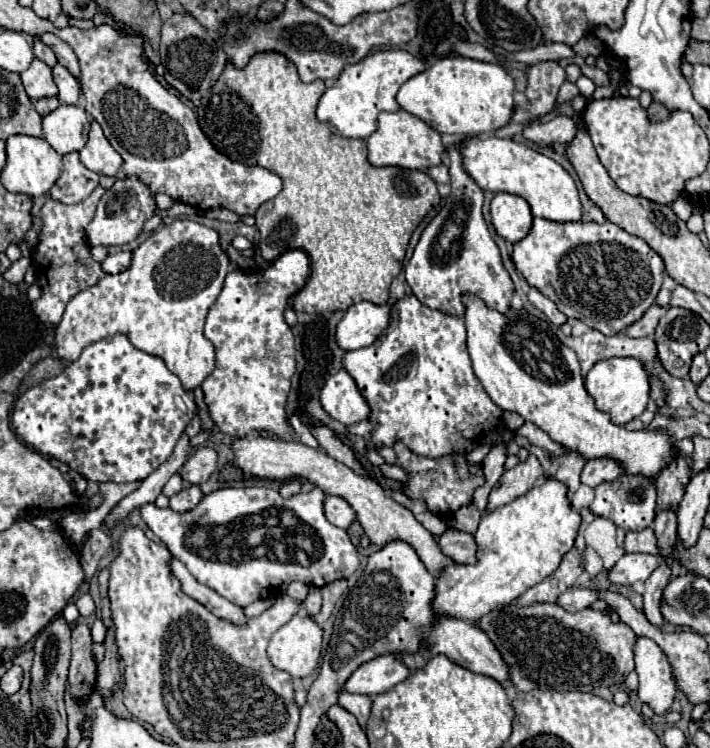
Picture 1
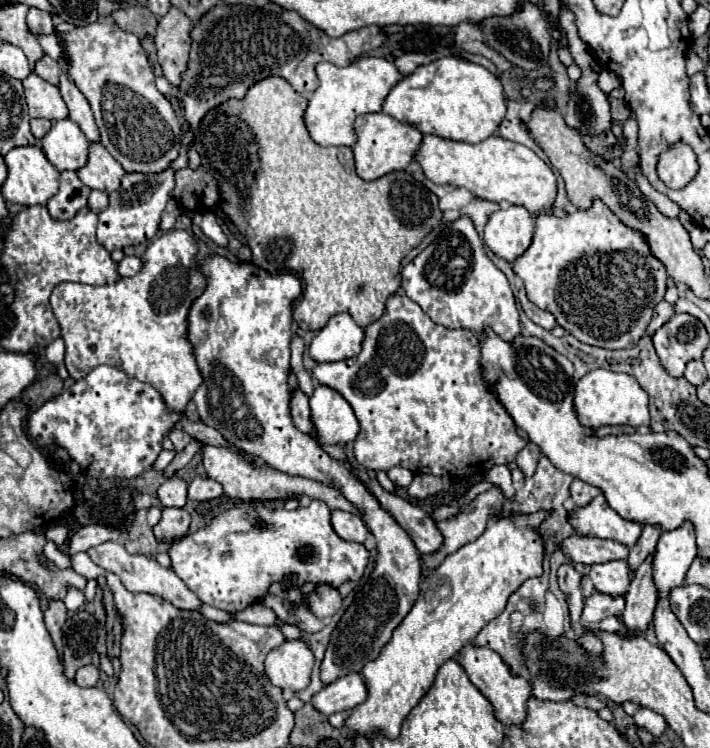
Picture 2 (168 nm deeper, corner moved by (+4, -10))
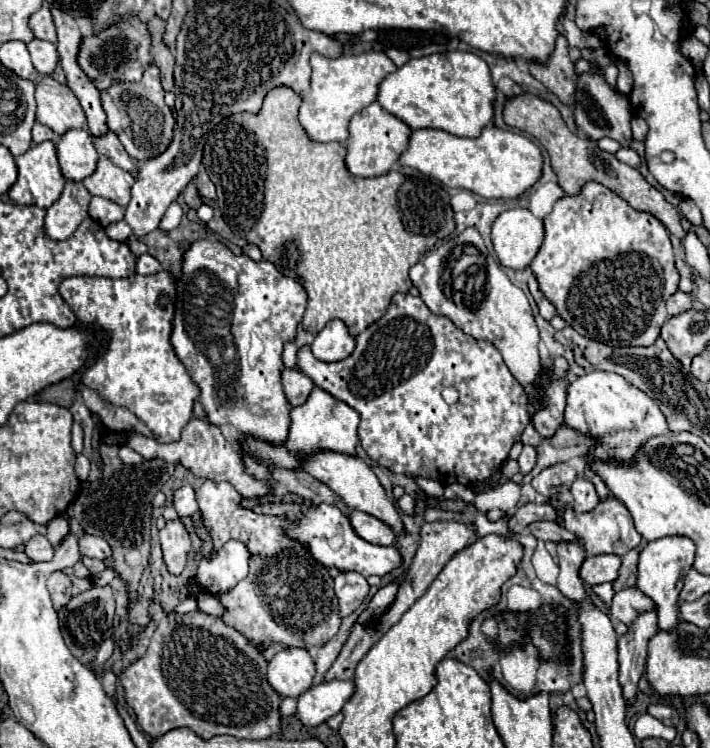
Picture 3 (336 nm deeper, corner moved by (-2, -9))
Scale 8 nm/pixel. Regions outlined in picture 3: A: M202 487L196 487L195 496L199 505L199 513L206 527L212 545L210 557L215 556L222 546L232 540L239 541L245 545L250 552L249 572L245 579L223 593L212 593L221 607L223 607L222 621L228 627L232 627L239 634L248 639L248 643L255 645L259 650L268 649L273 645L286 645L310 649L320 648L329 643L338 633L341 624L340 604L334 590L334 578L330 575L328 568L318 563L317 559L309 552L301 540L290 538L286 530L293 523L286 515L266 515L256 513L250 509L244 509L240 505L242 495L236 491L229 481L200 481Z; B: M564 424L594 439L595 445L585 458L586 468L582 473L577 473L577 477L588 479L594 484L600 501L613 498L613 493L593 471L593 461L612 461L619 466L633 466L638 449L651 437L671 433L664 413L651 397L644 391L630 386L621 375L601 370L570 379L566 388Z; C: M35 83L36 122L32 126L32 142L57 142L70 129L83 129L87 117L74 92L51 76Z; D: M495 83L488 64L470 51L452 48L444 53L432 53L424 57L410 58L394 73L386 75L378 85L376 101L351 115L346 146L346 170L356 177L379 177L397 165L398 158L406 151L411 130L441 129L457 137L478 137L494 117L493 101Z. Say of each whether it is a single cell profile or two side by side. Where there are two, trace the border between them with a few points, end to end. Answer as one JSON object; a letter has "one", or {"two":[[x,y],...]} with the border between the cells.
{"A":"one","B":"one","C":{"two":[[36,122],[45,124],[57,137]]},"D":{"two":[[375,101],[385,110],[397,116],[411,129]]}}

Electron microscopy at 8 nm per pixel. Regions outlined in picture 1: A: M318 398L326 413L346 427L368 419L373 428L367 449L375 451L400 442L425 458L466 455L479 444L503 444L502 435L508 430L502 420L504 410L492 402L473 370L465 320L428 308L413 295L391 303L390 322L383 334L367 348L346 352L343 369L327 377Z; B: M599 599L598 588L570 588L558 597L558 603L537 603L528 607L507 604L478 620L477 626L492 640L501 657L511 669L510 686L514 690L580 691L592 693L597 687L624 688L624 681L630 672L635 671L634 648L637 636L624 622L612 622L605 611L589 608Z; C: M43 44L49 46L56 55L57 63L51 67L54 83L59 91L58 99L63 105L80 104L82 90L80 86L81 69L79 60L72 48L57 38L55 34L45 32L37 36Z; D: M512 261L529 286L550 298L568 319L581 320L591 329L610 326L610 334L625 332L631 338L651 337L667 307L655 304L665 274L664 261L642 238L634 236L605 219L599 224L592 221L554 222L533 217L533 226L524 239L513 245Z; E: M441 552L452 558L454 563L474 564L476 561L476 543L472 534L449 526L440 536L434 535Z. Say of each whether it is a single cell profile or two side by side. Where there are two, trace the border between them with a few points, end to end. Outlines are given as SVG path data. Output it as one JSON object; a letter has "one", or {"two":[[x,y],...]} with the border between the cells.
{"A":{"two":[[343,368],[353,379],[355,386],[369,407],[370,411],[367,418]]},"B":{"two":[[557,603],[568,611],[578,611],[588,607]]},"C":{"two":[[57,63],[59,62],[63,65],[78,79]]},"D":{"two":[[654,302],[639,318],[625,331]]},"E":"one"}

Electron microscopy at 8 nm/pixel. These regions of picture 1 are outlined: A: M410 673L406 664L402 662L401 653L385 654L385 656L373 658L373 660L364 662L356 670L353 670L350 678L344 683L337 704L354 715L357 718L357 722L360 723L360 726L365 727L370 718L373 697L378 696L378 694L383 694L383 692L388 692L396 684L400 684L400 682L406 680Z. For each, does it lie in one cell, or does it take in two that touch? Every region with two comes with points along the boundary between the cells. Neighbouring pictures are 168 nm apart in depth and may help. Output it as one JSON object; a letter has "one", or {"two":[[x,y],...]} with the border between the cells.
{"A":{"two":[[342,691],[363,693],[372,697]]}}

